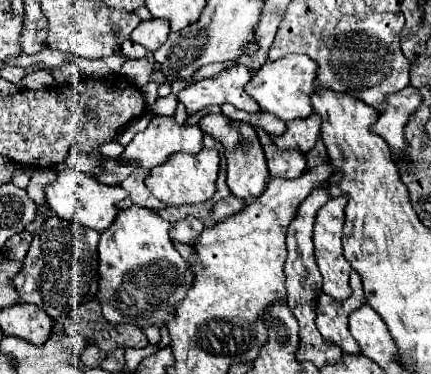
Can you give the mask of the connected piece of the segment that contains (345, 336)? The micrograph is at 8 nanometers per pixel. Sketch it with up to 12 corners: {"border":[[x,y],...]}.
{"border":[[351,273],[353,295],[317,303],[317,327],[327,343],[359,355],[349,333],[349,315],[365,305],[361,279]]}

